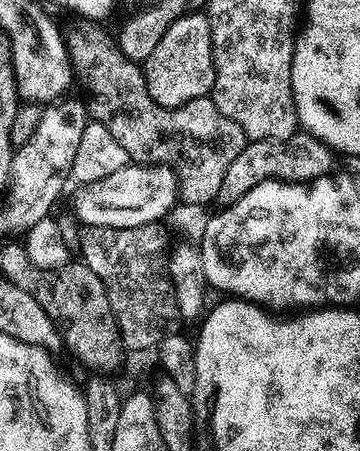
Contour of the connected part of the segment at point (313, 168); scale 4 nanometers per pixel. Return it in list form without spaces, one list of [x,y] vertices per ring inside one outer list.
[[[296,133],[288,139],[252,139],[245,145],[245,149],[241,149],[233,165],[229,165],[225,181],[221,181],[218,202],[223,205],[235,203],[245,197],[249,189],[270,179],[280,179],[283,183],[309,183],[323,175],[331,175],[331,158],[331,148],[314,135],[306,133]]]

